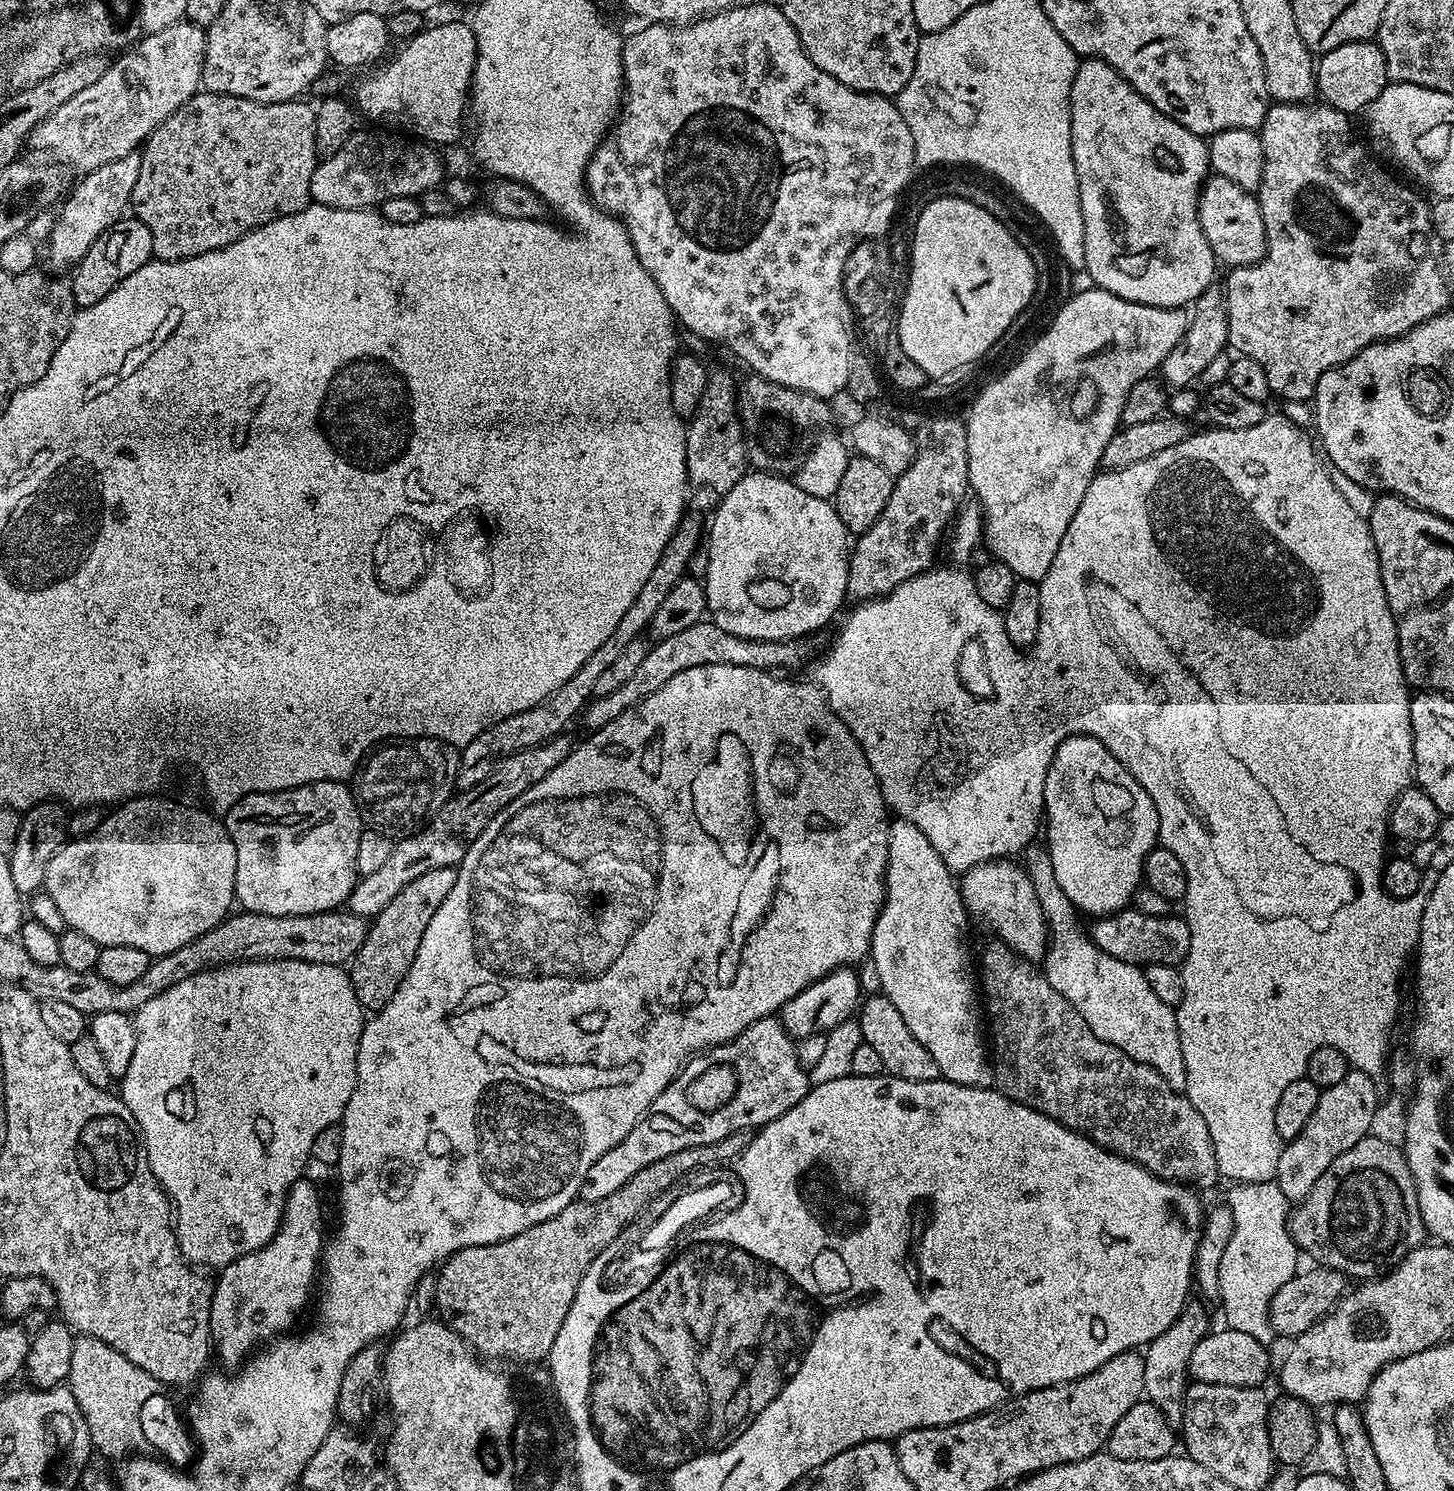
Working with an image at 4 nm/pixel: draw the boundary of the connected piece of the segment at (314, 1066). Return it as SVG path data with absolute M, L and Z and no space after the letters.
M241 960L238 964L224 964L220 968L208 968L205 972L199 972L190 978L182 978L182 982L162 990L162 994L150 998L150 1002L142 1005L134 1014L134 1023L136 1026L134 1058L130 1058L130 1070L126 1070L126 1074L119 1081L119 1095L122 1097L124 1105L130 1110L130 1114L134 1114L136 1125L140 1127L140 1136L144 1140L144 1149L150 1162L150 1170L154 1174L154 1178L158 1178L158 1182L164 1187L172 1201L176 1241L181 1254L183 1254L185 1260L193 1265L204 1266L200 1264L209 1264L213 1270L219 1269L221 1266L229 1264L230 1261L237 1260L239 1256L250 1254L271 1242L276 1231L280 1229L280 1219L284 1213L284 1200L288 1197L288 1188L295 1180L299 1180L305 1175L304 1167L310 1164L314 1138L318 1138L318 1134L322 1134L322 1130L326 1130L326 1126L340 1124L343 1121L344 1107L346 1102L350 1102L350 1094L354 1094L354 1086L356 1085L356 1055L358 1054L358 1042L362 1038L362 1030L366 1023L365 1010L354 994L351 975L341 965L315 964L314 962L302 962L301 960Z

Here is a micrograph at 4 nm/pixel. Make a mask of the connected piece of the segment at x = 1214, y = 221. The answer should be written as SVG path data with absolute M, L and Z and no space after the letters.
M1212 174L1205 180L1200 190L1197 216L1210 250L1221 265L1257 264L1268 251L1259 199L1226 178Z

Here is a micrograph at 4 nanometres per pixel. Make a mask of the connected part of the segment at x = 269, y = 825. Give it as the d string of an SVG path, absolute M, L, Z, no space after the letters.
M319 780L313 784L303 784L281 792L255 792L244 796L233 808L228 809L223 821L234 842L234 850L236 851L236 894L234 900L243 911L274 914L275 916L305 916L319 912L334 912L341 906L347 905L348 895L354 890L358 879L356 859L358 858L358 838L362 831L362 823L360 824L362 808L353 789L351 792L347 788L348 786L347 783L338 780Z

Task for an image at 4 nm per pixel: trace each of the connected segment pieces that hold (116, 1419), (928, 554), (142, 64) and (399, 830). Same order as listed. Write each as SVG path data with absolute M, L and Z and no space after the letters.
M83 1334L76 1336L74 1358L70 1358L70 1374L66 1381L72 1389L74 1400L86 1418L93 1449L108 1460L120 1462L129 1455L128 1444L140 1440L140 1428L136 1428L136 1412L144 1404L144 1396L161 1391L162 1385L142 1366L134 1366L130 1358L118 1354L106 1342Z
M946 420L918 425L921 431L914 437L916 453L907 470L901 476L895 477L890 490L890 502L886 502L886 510L882 510L874 526L859 533L851 545L848 557L848 596L854 598L853 601L863 602L874 600L877 596L885 596L887 592L902 586L902 582L929 571L937 563L936 551L942 548L942 541L955 520L956 513L960 511L969 495L964 433L961 432L960 425Z
M181 22L174 26L166 26L166 30L161 32L147 33L143 37L145 40L141 39L135 47L125 51L121 55L125 56L121 58L120 64L113 63L109 66L102 78L94 82L94 86L74 94L70 102L62 102L62 106L58 106L54 114L45 118L32 132L31 147L36 147L40 152L49 152L54 159L77 168L80 174L93 172L108 162L114 162L123 155L137 151L151 136L153 130L160 127L162 122L166 122L166 118L177 112L201 87L205 35L205 29L191 22Z
M428 736L396 738L373 748L358 772L358 800L363 811L373 816L373 820L370 820L371 827L393 838L412 836L453 795L459 761L459 751L453 745L445 744L442 740L432 740Z

